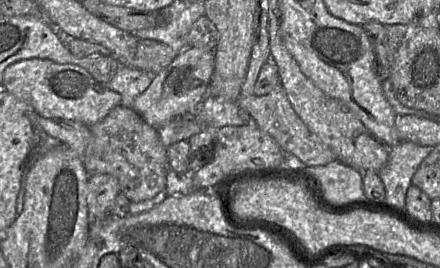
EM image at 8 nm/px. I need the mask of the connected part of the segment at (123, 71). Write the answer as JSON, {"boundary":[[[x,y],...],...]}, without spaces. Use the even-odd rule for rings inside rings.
{"boundary":[[[119,62],[114,77],[104,85],[121,95],[120,105],[131,108],[134,99],[144,93],[151,82],[152,75]]]}

